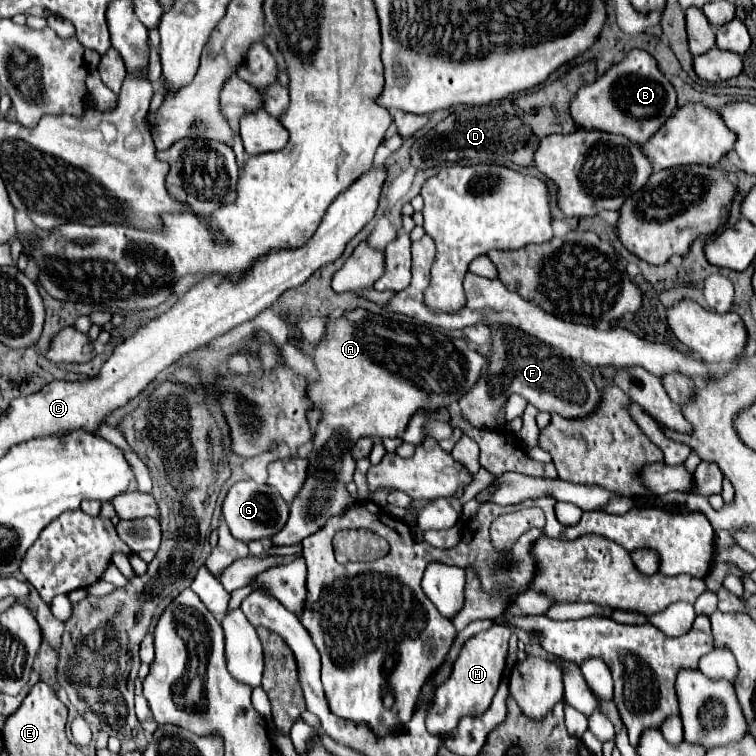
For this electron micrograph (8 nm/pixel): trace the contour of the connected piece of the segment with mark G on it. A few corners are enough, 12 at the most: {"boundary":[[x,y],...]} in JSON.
{"boundary":[[235,483],[223,503],[231,535],[269,541],[289,517],[277,489]]}

